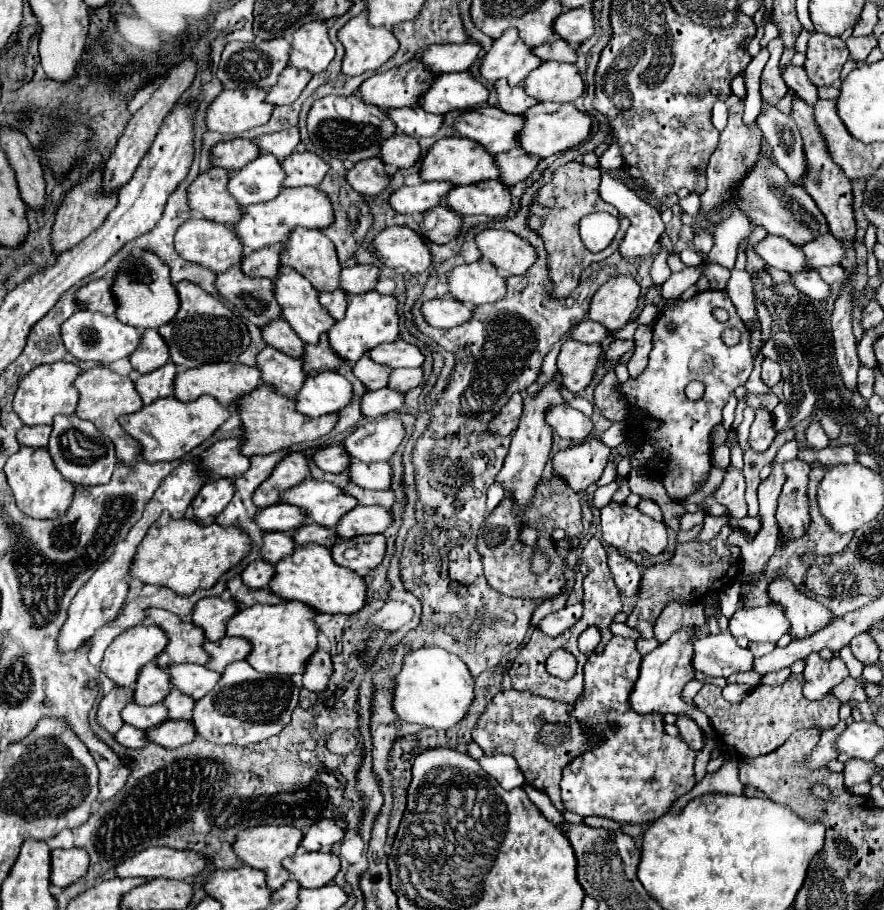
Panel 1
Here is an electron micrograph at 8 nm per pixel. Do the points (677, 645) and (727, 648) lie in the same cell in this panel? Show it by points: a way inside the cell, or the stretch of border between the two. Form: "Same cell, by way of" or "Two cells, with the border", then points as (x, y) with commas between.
Two cells, with the border (696, 672), (695, 668), (692, 668), (691, 665), (692, 634), (696, 631), (698, 631), (700, 634), (708, 634), (709, 632)

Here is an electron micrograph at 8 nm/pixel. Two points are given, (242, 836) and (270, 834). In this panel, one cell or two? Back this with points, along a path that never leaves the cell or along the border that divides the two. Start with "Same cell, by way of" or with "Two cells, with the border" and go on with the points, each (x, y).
Same cell, by way of (256, 835)

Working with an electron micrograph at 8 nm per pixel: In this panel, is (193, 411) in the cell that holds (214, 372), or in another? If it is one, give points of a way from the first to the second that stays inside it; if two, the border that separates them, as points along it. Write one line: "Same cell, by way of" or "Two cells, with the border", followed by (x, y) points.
Two cells, with the border (173, 395), (176, 400), (184, 402), (195, 401), (195, 399), (203, 395), (208, 395), (214, 397), (221, 405), (228, 407), (230, 417), (219, 430)

